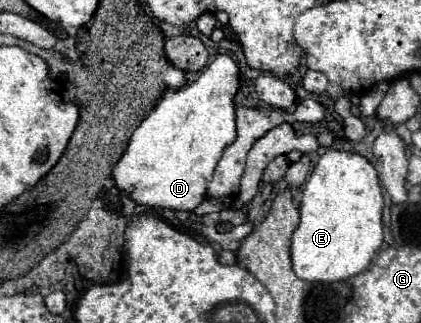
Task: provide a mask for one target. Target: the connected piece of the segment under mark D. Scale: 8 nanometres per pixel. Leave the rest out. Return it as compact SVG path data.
M217 56L193 84L183 86L181 90L167 92L159 104L147 114L147 118L135 128L129 146L121 160L113 168L115 188L125 192L133 202L151 208L169 208L169 210L195 210L205 200L207 180L211 180L213 170L221 158L225 146L235 140L235 102L233 96L239 88L239 68L231 56Z

